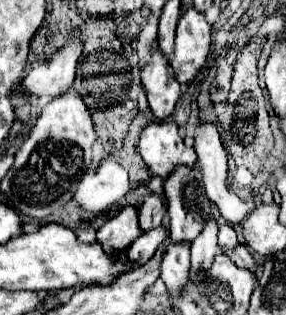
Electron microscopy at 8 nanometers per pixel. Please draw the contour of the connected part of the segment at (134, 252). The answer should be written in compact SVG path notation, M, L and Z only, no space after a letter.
M161 225L161 227L155 227L153 231L145 231L129 249L127 249L127 257L131 259L131 263L135 265L143 265L147 263L157 247L169 237L169 225Z

